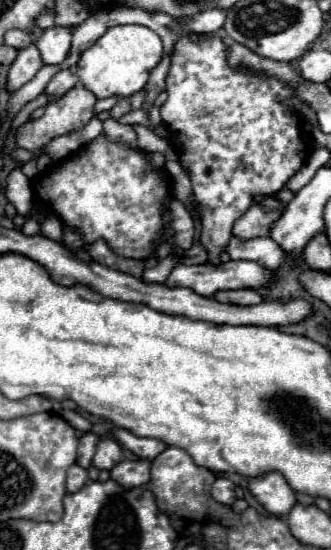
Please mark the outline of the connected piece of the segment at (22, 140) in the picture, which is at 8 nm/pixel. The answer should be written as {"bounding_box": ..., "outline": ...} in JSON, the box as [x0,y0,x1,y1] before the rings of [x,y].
{"bounding_box":[16,85,96,179],"outline":[[[76,85],[74,89],[70,89],[60,101],[56,103],[50,103],[46,105],[46,113],[40,117],[40,119],[34,119],[34,121],[28,121],[24,123],[20,129],[18,129],[18,137],[16,137],[16,143],[18,147],[22,149],[28,149],[34,157],[22,165],[22,173],[30,179],[34,179],[38,175],[38,169],[36,169],[36,161],[38,157],[42,155],[42,149],[56,137],[62,137],[62,135],[68,135],[72,131],[80,131],[84,129],[84,125],[94,117],[94,105],[96,105],[96,97],[82,85]]]}

